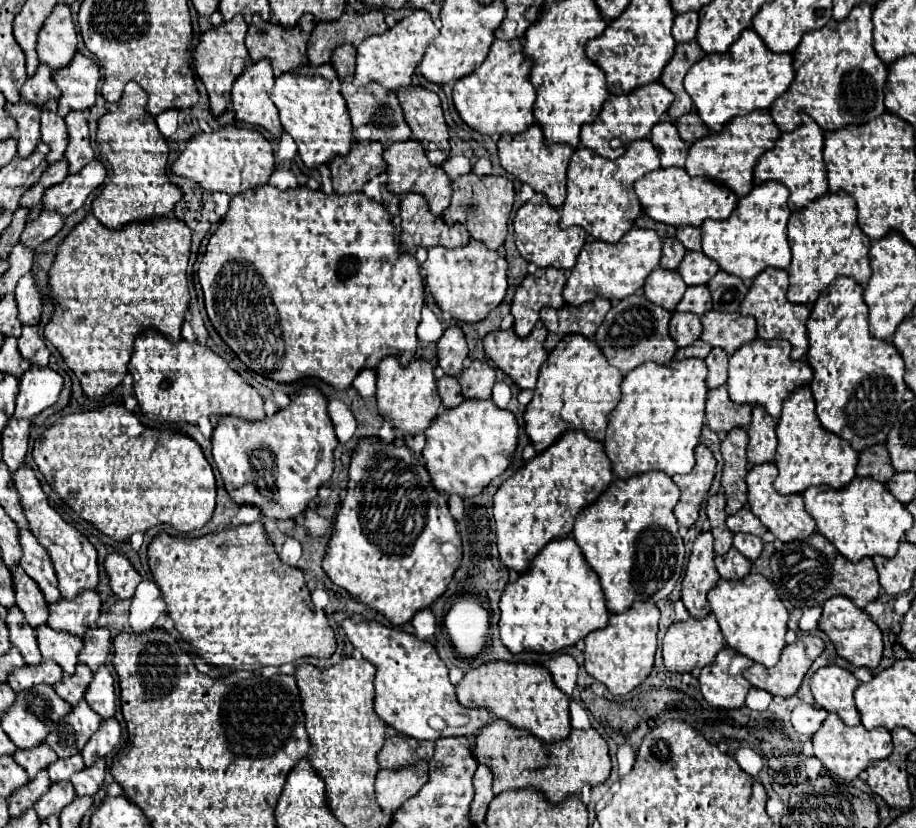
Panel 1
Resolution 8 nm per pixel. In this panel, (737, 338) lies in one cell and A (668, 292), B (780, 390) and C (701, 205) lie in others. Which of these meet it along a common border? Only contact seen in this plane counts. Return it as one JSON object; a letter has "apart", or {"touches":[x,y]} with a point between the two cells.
{"A":"apart","B":{"touches":[743,345]},"C":"apart"}

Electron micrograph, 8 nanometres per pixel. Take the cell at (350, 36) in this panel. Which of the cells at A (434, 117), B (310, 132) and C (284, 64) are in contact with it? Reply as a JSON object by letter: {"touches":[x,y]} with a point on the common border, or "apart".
{"A":"apart","B":{"touches":[319,66]},"C":{"touches":[307,43]}}

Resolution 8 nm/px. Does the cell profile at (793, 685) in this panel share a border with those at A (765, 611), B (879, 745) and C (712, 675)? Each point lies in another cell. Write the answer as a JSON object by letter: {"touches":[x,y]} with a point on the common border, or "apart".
{"A":{"touches":[774,664]},"B":"apart","C":{"touches":[746,680]}}

